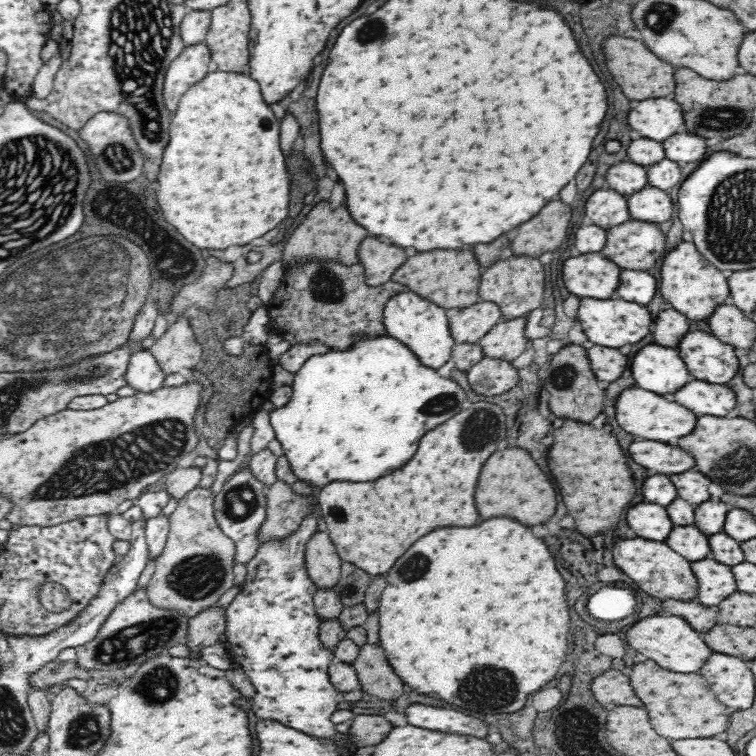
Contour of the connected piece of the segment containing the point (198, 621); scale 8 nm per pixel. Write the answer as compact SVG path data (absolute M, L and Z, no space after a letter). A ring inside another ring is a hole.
M217 605L203 610L193 616L188 622L188 634L186 634L186 647L192 660L200 658L201 650L207 646L218 643L220 635L225 632L225 611Z

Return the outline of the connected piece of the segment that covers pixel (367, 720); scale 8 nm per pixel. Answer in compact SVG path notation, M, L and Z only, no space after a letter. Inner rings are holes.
M358 714L352 718L347 737L353 747L376 746L388 737L392 725L381 715Z

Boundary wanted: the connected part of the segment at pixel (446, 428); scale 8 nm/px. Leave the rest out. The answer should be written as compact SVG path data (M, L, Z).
M488 399L472 403L444 424L428 432L420 439L416 458L404 468L380 477L375 481L334 481L325 486L317 496L320 515L326 522L328 537L340 561L364 570L372 577L386 575L396 560L424 534L430 534L442 526L476 526L480 514L474 504L474 490L478 484L484 462L498 450L498 442L506 438L506 417L502 407Z

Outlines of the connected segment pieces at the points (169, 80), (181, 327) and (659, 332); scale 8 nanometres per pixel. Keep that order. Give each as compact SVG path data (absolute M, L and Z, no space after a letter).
M206 43L187 46L182 54L168 66L163 82L163 99L173 114L182 95L211 70L211 52Z
M180 318L172 324L160 340L151 349L152 356L160 365L164 376L180 372L182 368L196 368L202 347L195 341L191 325L187 318Z
M662 310L654 322L654 338L656 344L672 348L678 344L678 340L688 332L688 318L676 310Z

